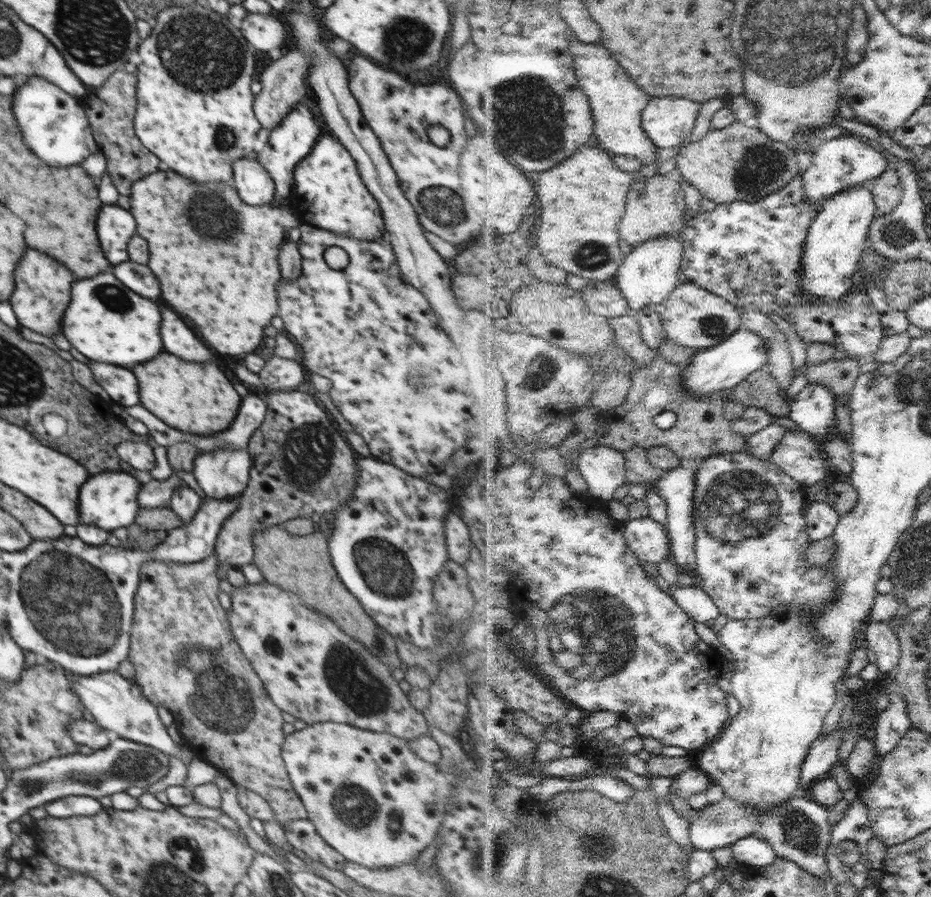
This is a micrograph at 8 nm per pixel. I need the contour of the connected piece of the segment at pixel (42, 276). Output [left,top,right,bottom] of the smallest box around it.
[9,248,74,337]

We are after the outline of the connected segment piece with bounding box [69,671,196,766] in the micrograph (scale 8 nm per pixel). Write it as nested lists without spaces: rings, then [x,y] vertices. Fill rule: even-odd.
[[[106,671],[104,674],[100,673],[94,676],[76,676],[76,678],[69,674],[69,678],[74,681],[72,688],[80,698],[80,703],[94,716],[95,723],[113,737],[151,746],[167,755],[176,755],[187,766],[192,759],[196,758],[192,749],[188,750],[185,746],[178,745],[173,741],[167,727],[158,717],[156,704],[150,703],[150,700],[146,699],[141,687],[133,680],[122,677],[114,671]]]

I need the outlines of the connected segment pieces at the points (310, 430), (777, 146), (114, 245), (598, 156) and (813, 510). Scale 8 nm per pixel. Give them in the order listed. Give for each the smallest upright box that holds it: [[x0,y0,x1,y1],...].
[[214,389,358,569],[676,120,799,204],[96,206,136,264],[536,144,636,281],[808,501,842,541]]

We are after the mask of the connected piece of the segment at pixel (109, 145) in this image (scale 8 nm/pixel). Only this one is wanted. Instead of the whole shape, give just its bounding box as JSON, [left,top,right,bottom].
[81,68,160,196]

